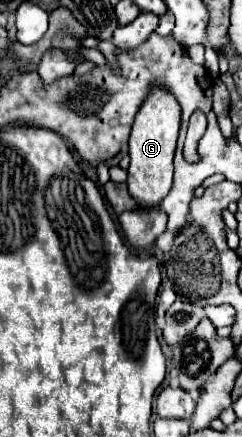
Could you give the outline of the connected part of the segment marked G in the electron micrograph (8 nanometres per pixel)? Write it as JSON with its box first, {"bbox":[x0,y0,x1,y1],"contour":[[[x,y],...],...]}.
{"bbox":[129,87,181,207],"contour":[[[153,87],[141,103],[129,137],[129,193],[139,201],[139,207],[155,207],[169,193],[173,183],[173,153],[181,127],[181,107],[165,87]]]}

